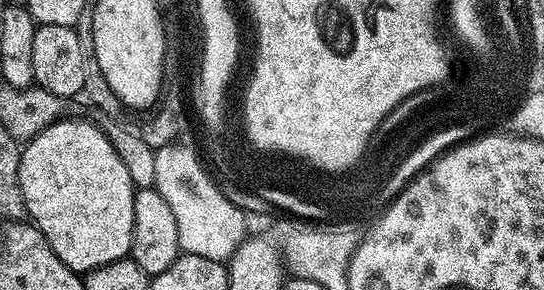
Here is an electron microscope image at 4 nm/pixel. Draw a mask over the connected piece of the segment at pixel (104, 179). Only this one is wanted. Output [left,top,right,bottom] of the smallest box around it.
[18,121,136,274]

